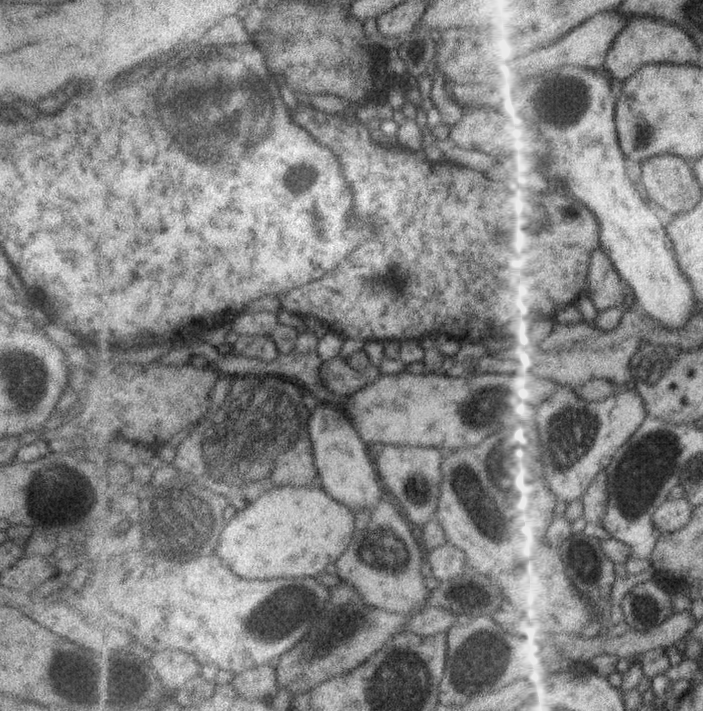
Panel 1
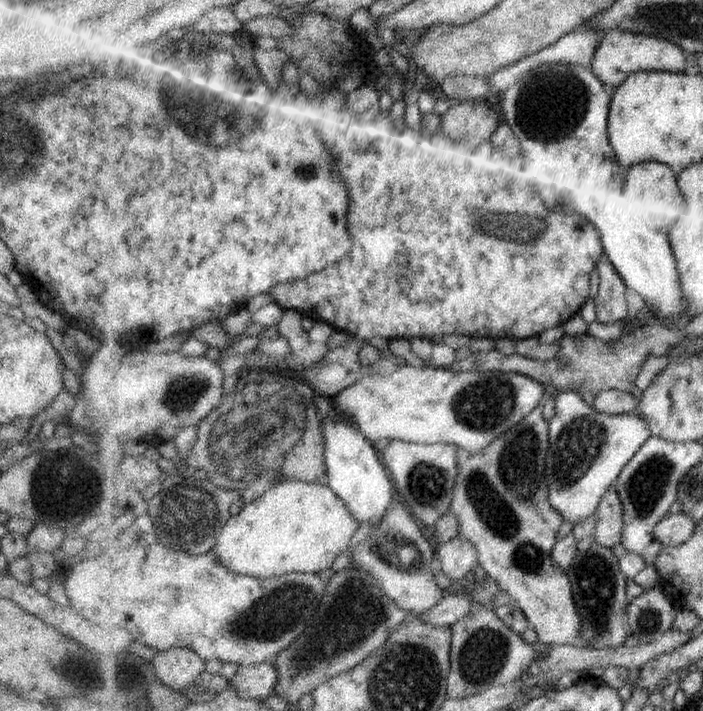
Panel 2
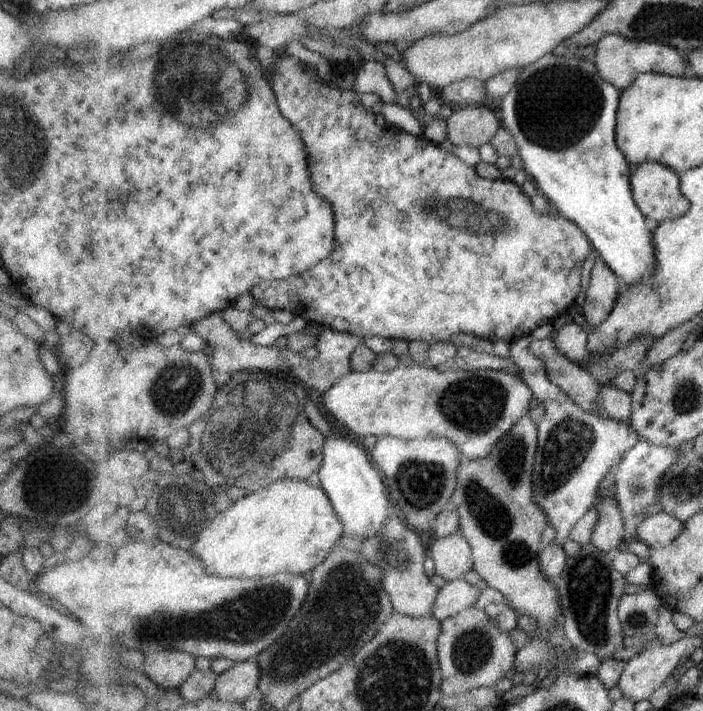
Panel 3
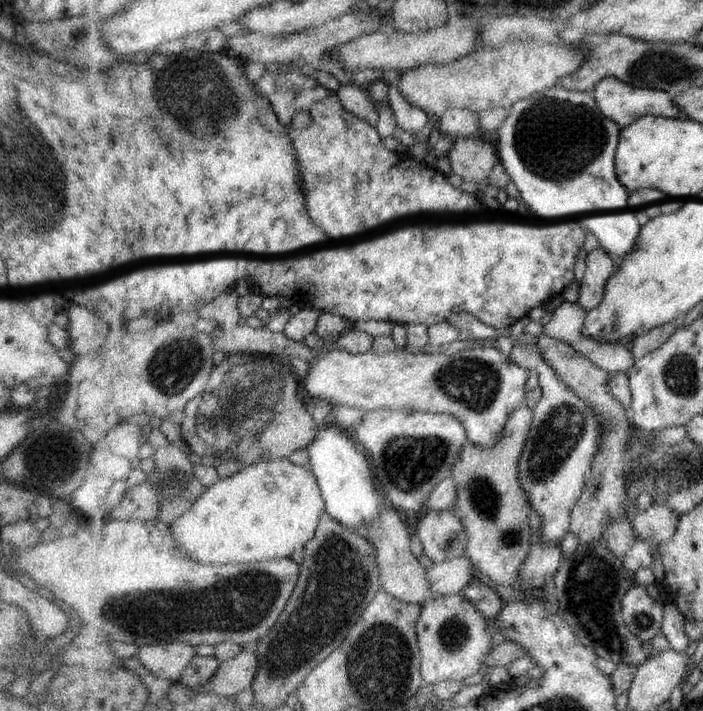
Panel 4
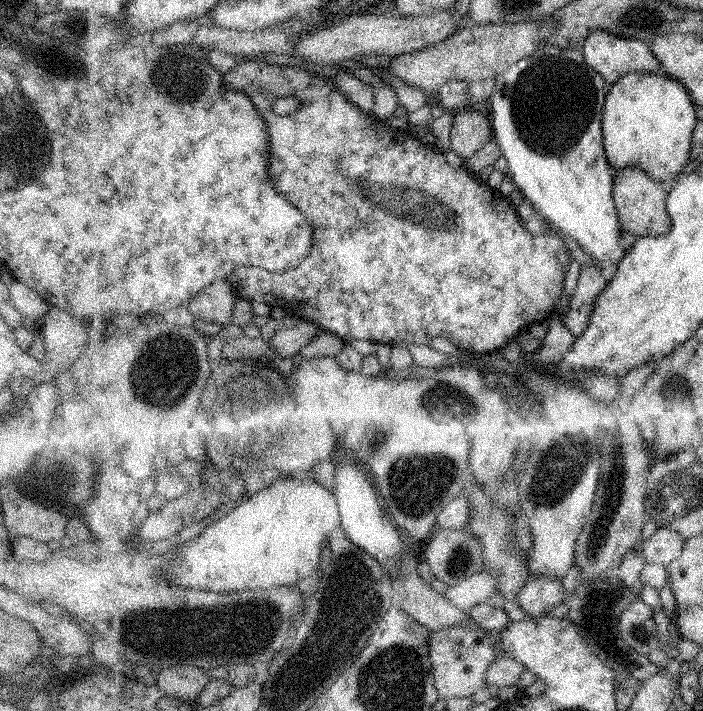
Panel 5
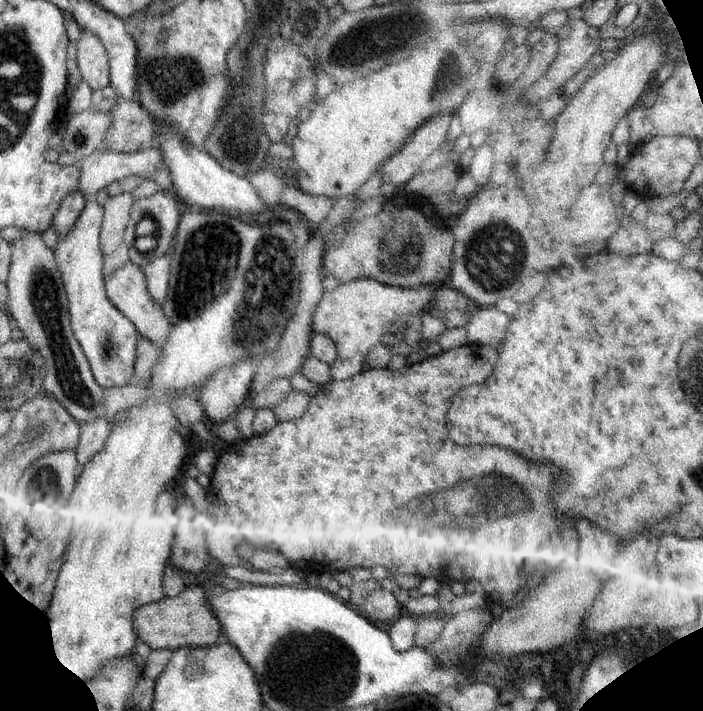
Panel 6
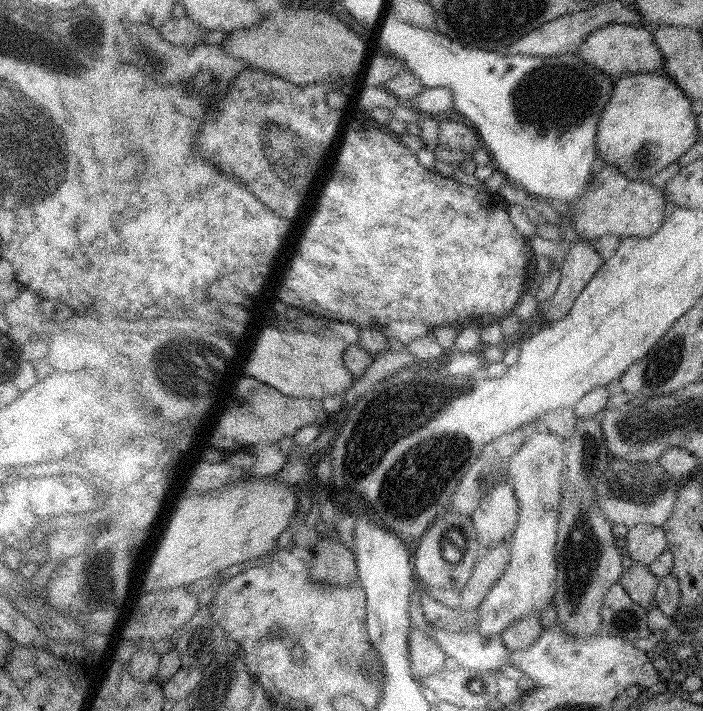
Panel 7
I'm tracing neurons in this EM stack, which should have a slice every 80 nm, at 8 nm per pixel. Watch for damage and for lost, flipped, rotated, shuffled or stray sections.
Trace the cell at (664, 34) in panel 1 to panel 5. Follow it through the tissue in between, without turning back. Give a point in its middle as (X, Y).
(612, 57)

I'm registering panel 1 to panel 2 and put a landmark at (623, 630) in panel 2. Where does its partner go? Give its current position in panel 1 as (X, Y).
(614, 619)

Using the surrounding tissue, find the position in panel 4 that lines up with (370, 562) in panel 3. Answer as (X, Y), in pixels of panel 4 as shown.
(358, 542)

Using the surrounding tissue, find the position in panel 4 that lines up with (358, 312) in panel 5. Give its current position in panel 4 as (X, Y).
(371, 291)

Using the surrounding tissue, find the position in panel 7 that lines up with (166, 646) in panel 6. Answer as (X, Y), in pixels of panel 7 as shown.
(653, 186)

